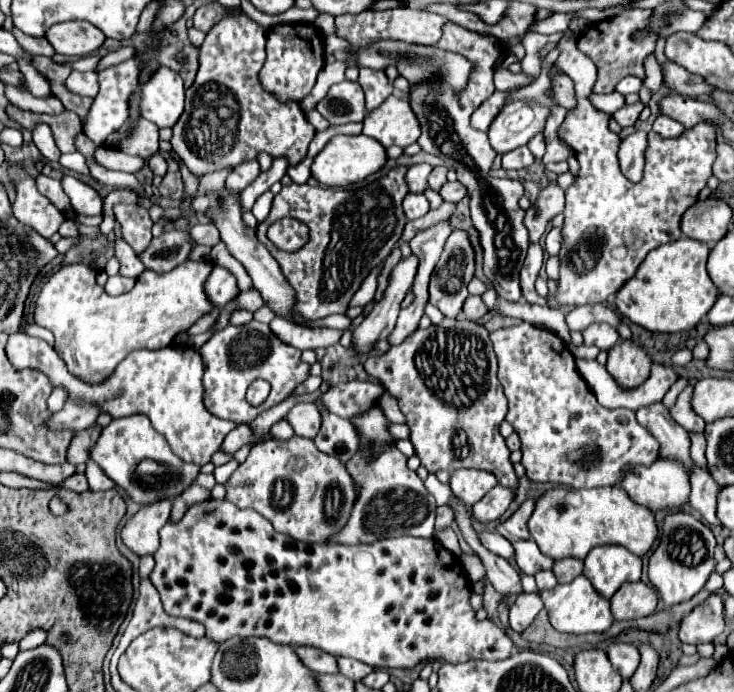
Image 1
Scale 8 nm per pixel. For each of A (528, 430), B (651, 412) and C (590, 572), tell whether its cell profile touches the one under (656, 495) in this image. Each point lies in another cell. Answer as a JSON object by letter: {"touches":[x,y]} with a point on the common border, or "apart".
{"A":{"touches":[636,466]},"B":{"touches":[677,460]},"C":"apart"}

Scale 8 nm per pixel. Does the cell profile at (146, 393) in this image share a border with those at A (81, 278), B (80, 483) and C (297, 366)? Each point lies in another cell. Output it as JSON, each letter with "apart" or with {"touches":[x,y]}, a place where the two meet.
{"A":{"touches":[112,372]},"B":"apart","C":{"touches":[203,394]}}

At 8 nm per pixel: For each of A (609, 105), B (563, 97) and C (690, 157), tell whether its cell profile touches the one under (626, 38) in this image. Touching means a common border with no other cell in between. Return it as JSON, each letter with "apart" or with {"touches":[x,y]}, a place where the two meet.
{"A":{"touches":[603,93]},"B":"apart","C":{"touches":[596,69]}}

